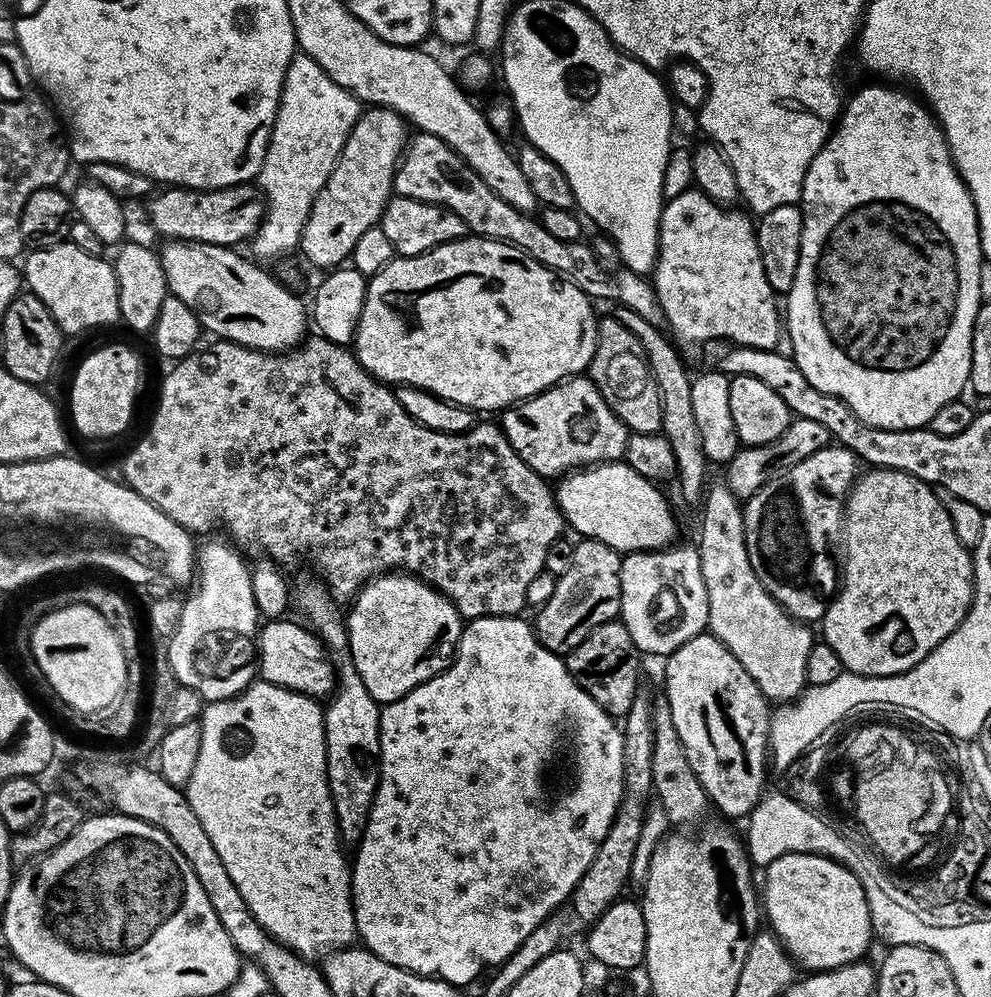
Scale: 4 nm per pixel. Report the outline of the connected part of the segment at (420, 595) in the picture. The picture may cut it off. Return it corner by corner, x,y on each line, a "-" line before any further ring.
396,570
373,576
356,593
350,607
352,609
347,609
346,612
350,659
354,662
362,682
366,682
366,690
370,690
370,694
381,706
394,703
410,690
434,679
452,663
462,631
460,611
452,605
447,596
419,576
401,574

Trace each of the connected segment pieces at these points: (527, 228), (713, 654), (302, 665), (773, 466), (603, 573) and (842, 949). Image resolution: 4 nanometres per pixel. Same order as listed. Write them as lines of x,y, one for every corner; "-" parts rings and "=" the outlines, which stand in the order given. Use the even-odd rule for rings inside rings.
417,131
409,139
404,149
404,155
400,157
400,165
396,167
392,191
402,198
414,198
418,202
437,204
458,214
458,218
462,218
462,222
466,222
469,233
485,236
488,240
500,240
503,244
513,244
515,248
522,249
530,258
542,262
542,266
546,266
557,276
563,276
571,284
578,286
578,290
582,290
593,301
617,300
615,302
617,305
634,310
639,316
646,318
646,322
657,326
664,324
664,311
657,302
656,289
641,273
631,272
629,268
623,266
617,267
617,272
607,272
609,269
596,256
591,243
583,244
584,240
580,238
572,241
554,238
535,215
519,212
514,210
514,206
510,206
510,202
502,202
502,198
498,198
498,194
494,194
494,190
490,190
490,186
486,186
486,182
482,182
482,178
478,178
476,171
450,146
446,146
446,142
442,142
442,138
434,138
434,134
=
701,634
690,638
690,642
686,642
682,646
678,646
678,650
674,650
672,655
667,657
664,668
664,692
666,703
670,714
674,718
674,730
678,730
678,738
682,738
682,746
686,750
686,758
690,758
690,767
694,769
694,774
698,774
698,782
702,782
704,793
707,794
709,801
724,816
741,816
747,818
751,816
757,804
764,799
766,795
766,787
764,783
768,780
768,764
770,768
770,704
764,699
762,690
754,682
754,678
750,678
750,674
746,674
746,670
742,670
742,662
738,662
738,658
734,658
734,654
730,654
730,650
726,650
726,646
717,640
711,634
=
281,618
268,620
256,637
258,676
265,684
277,684
292,692
313,698
331,697
338,679
338,668
323,642
303,623
=
797,416
782,435
774,438
774,442
762,446
742,446
737,450
734,458
730,458
726,465
728,488
737,500
747,502
754,494
758,494
758,490
762,490
762,486
766,486
771,476
802,462
802,458
810,458
810,454
818,454
818,450
827,448
832,443
832,435
830,430
826,430
826,426
821,426
811,418
=
581,539
574,547
574,558
566,574
555,577
556,585
547,602
538,608
534,631
540,643
552,652
567,654
574,650
602,622
620,615
621,553
597,540
=
787,852
782,854
778,858
774,858
763,869
764,872
764,892
762,888
762,912
769,920
771,931
774,933
777,940
784,945
784,951
792,957
793,961
801,969
811,970
812,972
829,972
832,968
838,966
846,966
847,964
853,964
855,960
861,959
865,954
864,951
868,948
868,943
874,940
874,933
872,931
872,915
868,909
868,899
864,893
864,887
860,881
859,875
855,872
851,872
847,866
838,863
838,861
832,859
831,856
818,856
815,852

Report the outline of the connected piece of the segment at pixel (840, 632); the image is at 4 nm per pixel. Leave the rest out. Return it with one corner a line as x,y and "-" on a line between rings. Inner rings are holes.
872,468
861,475
853,484
844,506
844,522
842,525
843,543
848,543
848,557
844,560
844,584
839,585
838,591
831,597
828,609
824,612
822,627
824,627
823,643
829,644
844,663
845,669
858,676
897,676
922,662
926,654
930,654
940,645
966,618
972,605
972,562
973,553
958,542
958,534
954,534
954,526
950,522
950,514
938,502
936,489
931,484
922,482
905,472
889,468

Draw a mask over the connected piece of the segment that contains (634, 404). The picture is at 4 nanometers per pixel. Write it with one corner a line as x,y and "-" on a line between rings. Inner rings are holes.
608,314
605,320
603,317
599,321
595,342
594,358
586,372
593,386
602,394
606,406
610,406
610,410
628,427
629,433
659,433
662,426
662,402
638,338
626,330
626,326
622,326
615,315

